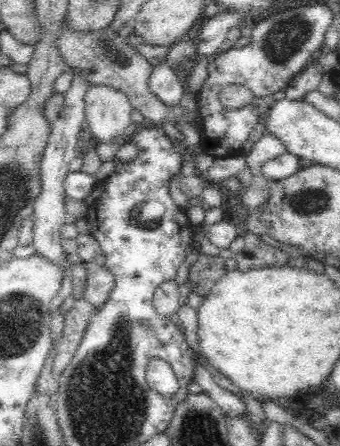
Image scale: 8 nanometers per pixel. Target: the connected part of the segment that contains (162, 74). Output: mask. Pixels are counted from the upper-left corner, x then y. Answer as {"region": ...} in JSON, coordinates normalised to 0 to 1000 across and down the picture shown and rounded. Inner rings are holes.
{"region":[[[494,141],[453,148],[438,175],[441,206],[482,235],[524,235],[544,200],[529,175],[512,166]]]}

